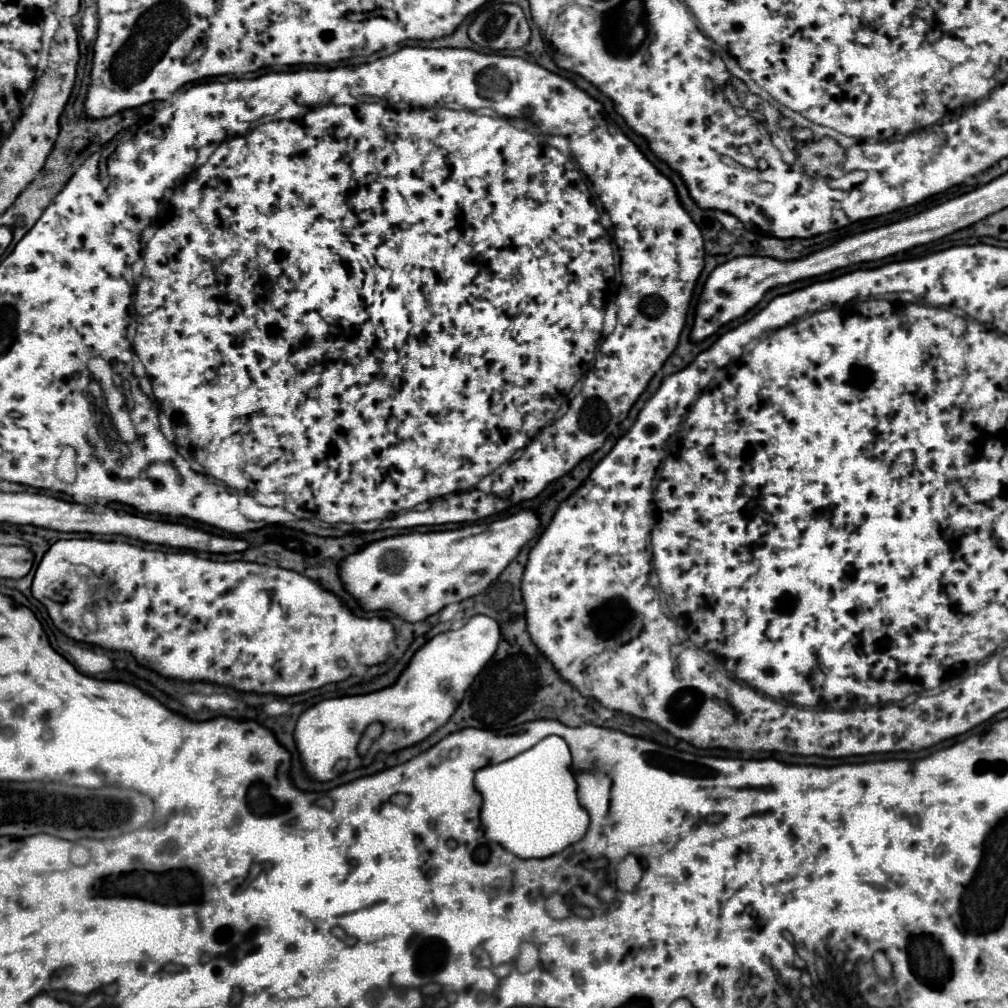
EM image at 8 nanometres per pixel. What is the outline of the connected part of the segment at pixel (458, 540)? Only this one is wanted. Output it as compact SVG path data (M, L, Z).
M521 508L519 512L507 516L505 520L495 520L489 524L467 524L465 528L457 530L441 530L441 532L411 532L403 536L391 536L377 542L367 544L363 550L347 556L341 562L339 576L349 590L351 596L355 596L363 610L383 610L389 608L395 614L399 614L407 622L419 622L425 620L431 614L437 614L447 604L461 602L465 598L471 598L485 590L519 554L519 550L535 536L539 528L539 514L533 508Z

